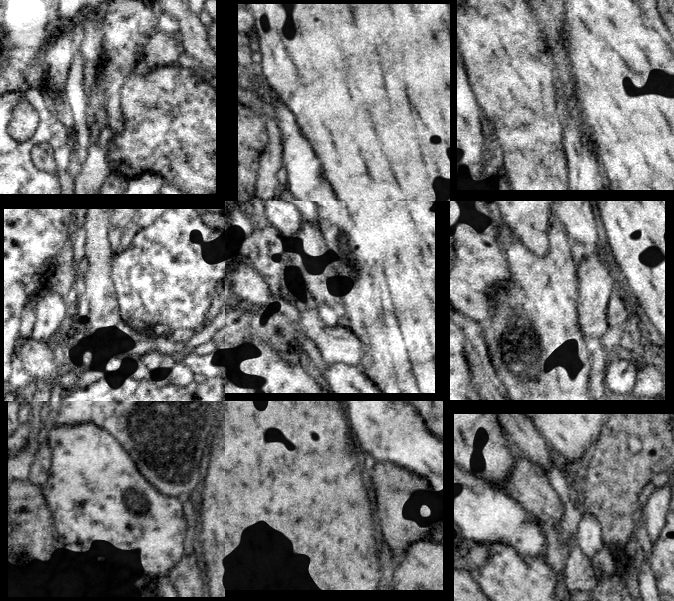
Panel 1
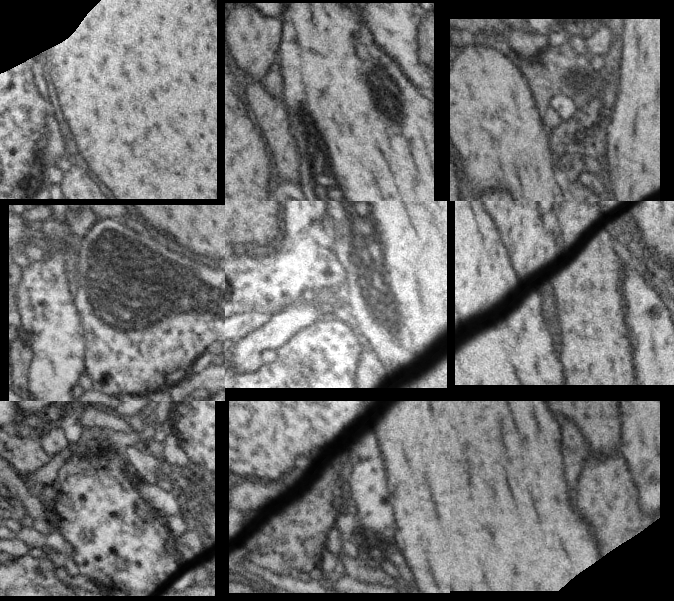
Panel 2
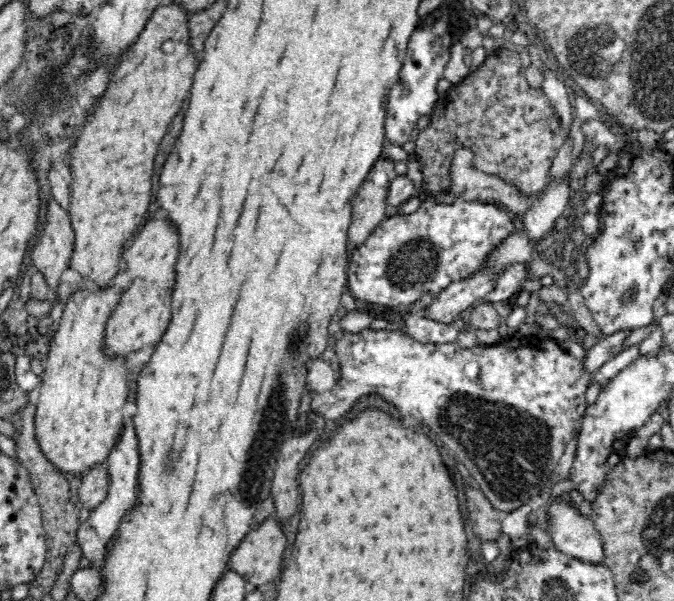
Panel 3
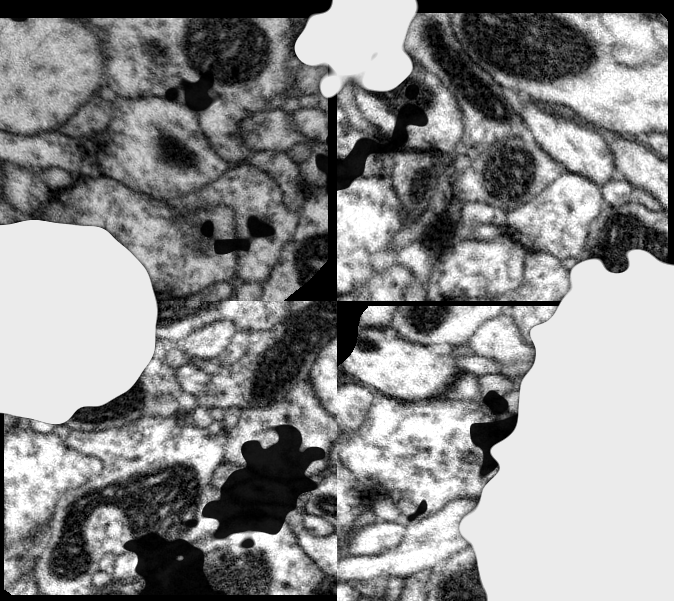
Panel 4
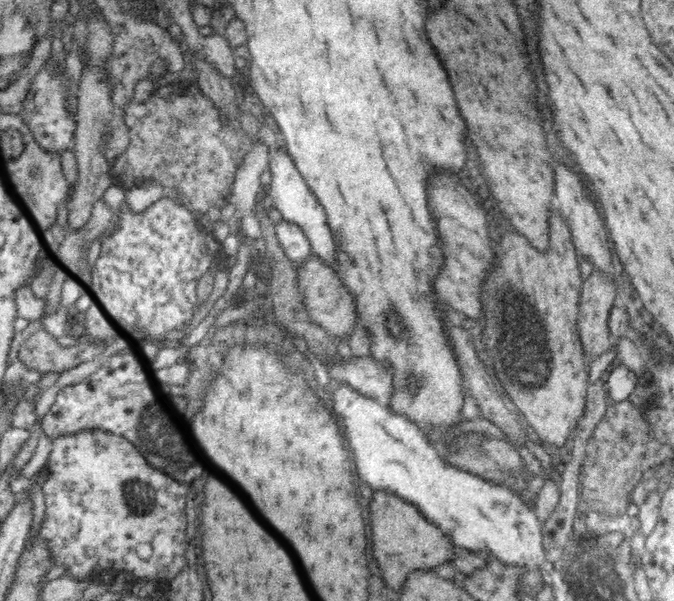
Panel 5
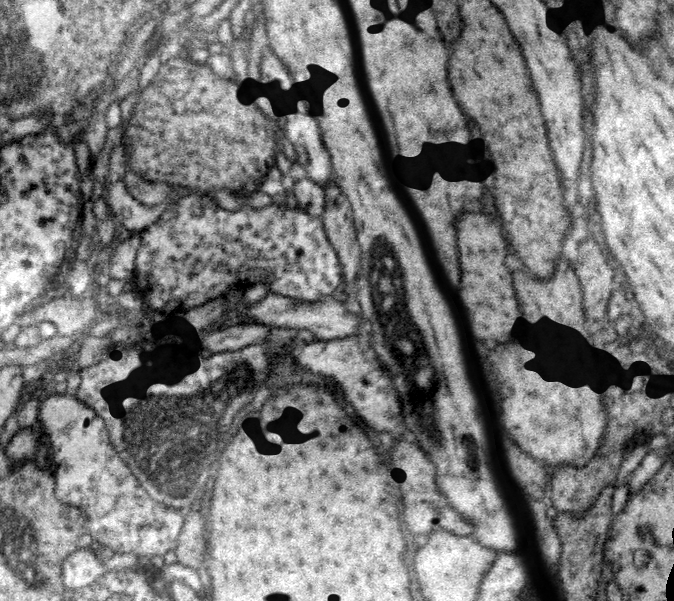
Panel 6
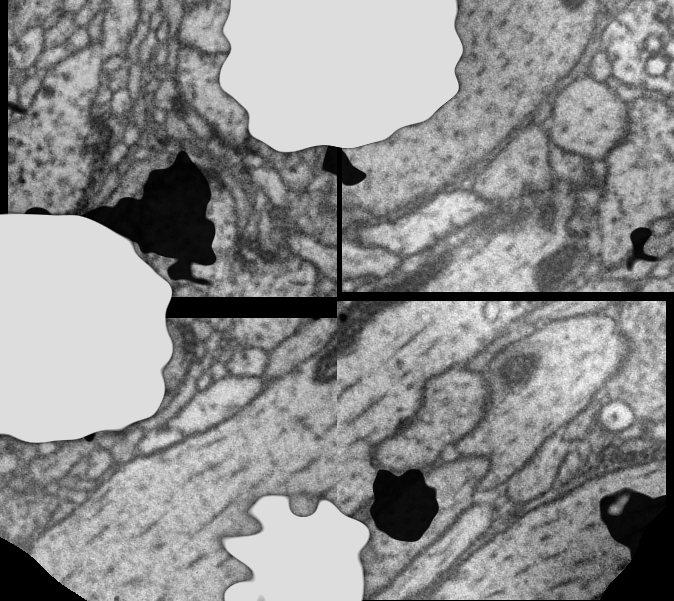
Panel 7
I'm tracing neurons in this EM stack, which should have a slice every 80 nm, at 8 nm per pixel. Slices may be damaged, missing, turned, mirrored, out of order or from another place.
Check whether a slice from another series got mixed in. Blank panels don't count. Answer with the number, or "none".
4

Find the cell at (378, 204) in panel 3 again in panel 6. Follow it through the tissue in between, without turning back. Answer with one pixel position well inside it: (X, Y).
(337, 221)

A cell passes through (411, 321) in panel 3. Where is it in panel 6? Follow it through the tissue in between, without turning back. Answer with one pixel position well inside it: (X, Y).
(231, 339)

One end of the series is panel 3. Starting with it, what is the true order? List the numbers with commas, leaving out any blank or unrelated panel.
3, 2, 6, 7, 1, 5

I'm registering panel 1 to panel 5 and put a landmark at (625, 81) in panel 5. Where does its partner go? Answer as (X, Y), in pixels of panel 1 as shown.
(635, 68)

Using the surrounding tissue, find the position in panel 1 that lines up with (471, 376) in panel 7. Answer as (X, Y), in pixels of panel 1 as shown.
(486, 321)

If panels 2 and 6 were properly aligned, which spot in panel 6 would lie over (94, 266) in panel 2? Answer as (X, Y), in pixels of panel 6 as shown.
(149, 475)

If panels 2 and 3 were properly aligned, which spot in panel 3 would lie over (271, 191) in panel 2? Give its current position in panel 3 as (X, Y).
(321, 439)

